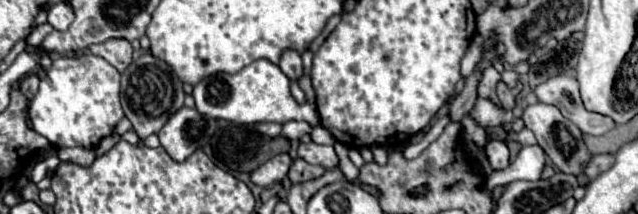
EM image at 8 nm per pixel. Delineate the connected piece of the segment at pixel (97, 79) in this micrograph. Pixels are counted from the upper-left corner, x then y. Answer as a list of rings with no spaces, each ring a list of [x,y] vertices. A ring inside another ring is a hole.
[[[90,52],[80,56],[62,56],[56,58],[46,72],[46,76],[40,80],[38,94],[30,100],[30,124],[32,128],[46,136],[54,146],[82,146],[82,148],[94,148],[104,136],[112,134],[112,128],[118,124],[118,120],[124,116],[120,106],[120,72],[110,66],[100,56],[94,56]]]

